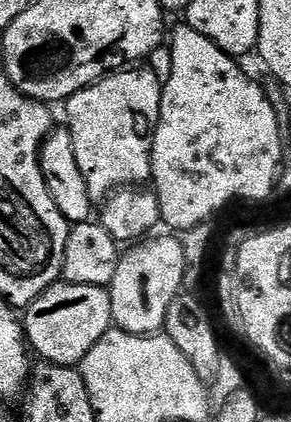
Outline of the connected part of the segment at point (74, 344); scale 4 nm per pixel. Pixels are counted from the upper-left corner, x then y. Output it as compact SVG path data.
M62 282L60 285L48 287L38 298L24 308L23 332L28 346L42 355L44 362L59 367L73 367L80 364L85 354L111 330L113 314L109 305L109 293L106 288Z

